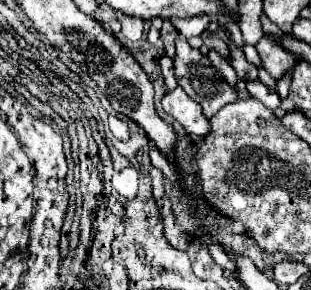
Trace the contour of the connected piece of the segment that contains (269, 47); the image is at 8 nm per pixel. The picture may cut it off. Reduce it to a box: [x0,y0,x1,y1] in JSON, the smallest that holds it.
[256,39,294,79]

